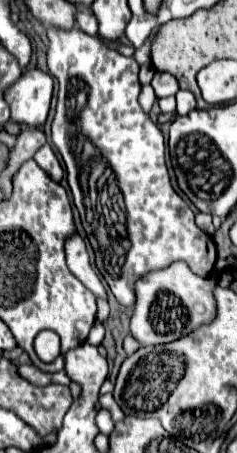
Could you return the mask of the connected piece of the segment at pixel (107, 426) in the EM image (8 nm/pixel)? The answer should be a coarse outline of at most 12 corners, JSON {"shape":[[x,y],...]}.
{"shape":[[98,410],[96,424],[102,434],[110,434],[115,423],[108,410]]}

